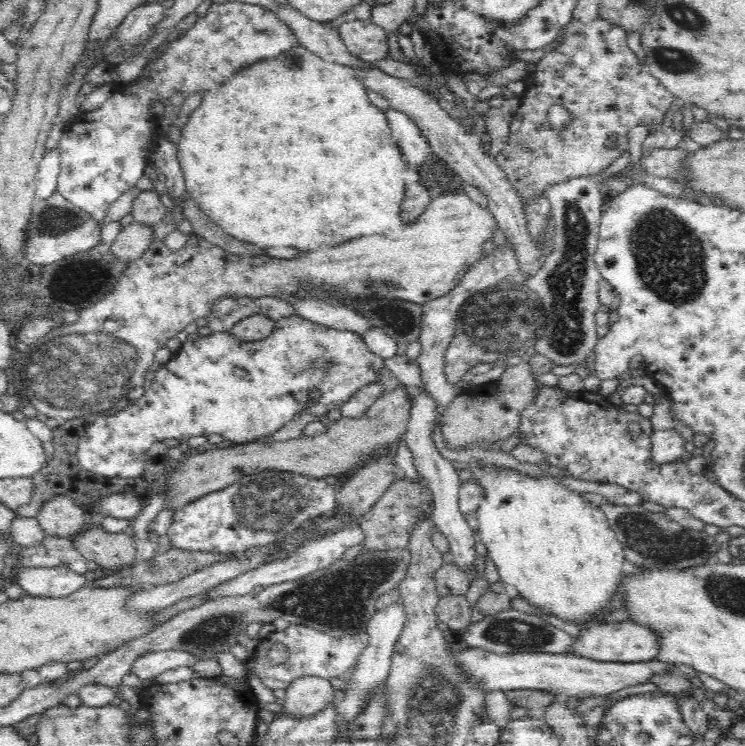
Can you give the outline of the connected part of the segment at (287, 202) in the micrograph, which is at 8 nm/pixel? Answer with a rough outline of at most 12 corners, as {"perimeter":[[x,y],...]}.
{"perimeter":[[300,46],[208,94],[190,199],[265,250],[404,224],[354,69]]}

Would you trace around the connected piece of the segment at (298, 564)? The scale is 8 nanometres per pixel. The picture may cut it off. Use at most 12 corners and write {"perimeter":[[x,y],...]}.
{"perimeter":[[355,527],[308,541],[288,559],[210,590],[208,600],[246,594],[329,568],[363,545]]}

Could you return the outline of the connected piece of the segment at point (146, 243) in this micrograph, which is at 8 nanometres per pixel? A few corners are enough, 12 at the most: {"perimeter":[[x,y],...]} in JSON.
{"perimeter":[[135,220],[112,243],[132,260],[154,242],[154,224]]}

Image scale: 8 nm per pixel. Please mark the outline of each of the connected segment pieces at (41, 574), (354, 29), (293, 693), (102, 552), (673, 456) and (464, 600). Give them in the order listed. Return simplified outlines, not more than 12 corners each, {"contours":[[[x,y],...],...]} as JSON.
{"contours":[[[23,567],[17,584],[33,597],[61,597],[85,578],[57,567]],[[371,20],[338,30],[354,57],[390,60],[389,33]],[[294,677],[283,712],[311,715],[335,696],[330,679]],[[91,527],[74,544],[100,569],[140,559],[130,530]],[[674,428],[654,431],[652,459],[668,462],[686,452],[688,438]],[[467,593],[442,595],[437,619],[456,632],[470,626]]]}

